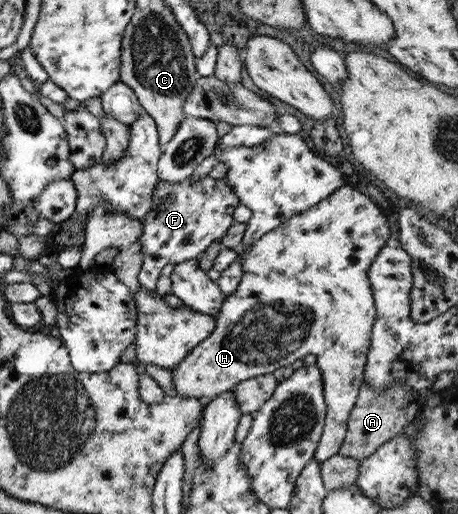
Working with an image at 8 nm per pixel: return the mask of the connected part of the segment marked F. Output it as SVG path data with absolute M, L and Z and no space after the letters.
M201 176L195 182L188 178L175 183L159 180L152 193L151 208L142 219L142 231L136 240L142 250L142 263L138 270L140 287L153 292L163 266L198 258L213 241L220 241L231 226L232 213L239 204L239 199L223 179Z

